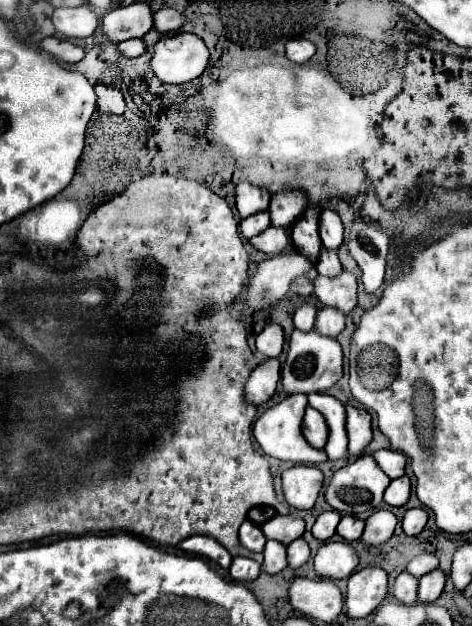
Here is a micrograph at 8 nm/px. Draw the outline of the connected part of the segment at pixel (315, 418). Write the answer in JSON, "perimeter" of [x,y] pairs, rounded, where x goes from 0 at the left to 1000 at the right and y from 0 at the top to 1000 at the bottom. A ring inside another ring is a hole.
{"perimeter":[[[657,647],[648,650],[648,663],[644,663],[644,676],[640,676],[640,692],[648,698],[648,704],[669,714],[669,717],[682,717],[691,711],[691,701],[695,701],[695,679],[686,673],[686,666],[661,653]]]}

